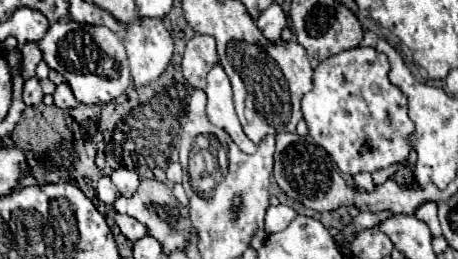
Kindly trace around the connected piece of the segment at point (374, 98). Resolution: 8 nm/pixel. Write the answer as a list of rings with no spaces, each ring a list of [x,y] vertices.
[[[354,47],[322,61],[314,69],[314,89],[302,97],[302,113],[310,129],[310,137],[328,151],[332,161],[346,175],[362,171],[374,173],[394,163],[404,163],[412,151],[410,135],[414,133],[414,123],[408,117],[408,99],[400,87],[390,83],[388,73],[390,63],[384,53],[372,47]]]

